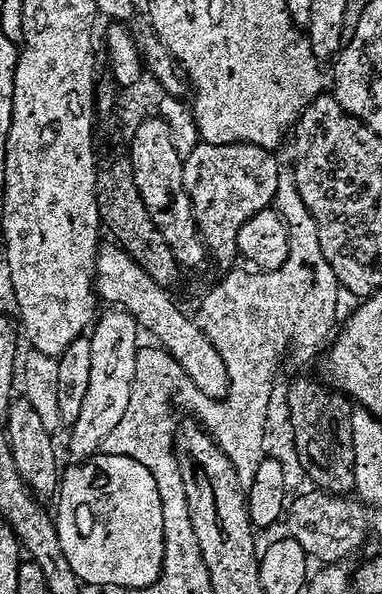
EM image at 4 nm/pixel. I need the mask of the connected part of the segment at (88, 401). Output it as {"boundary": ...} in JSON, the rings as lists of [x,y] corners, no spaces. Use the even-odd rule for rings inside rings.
{"boundary":[[[107,309],[98,316],[89,333],[90,378],[81,404],[79,417],[70,424],[67,449],[72,462],[81,463],[100,450],[102,441],[118,424],[128,404],[135,374],[135,359],[139,348],[137,335],[141,331],[135,317],[122,309]]]}

